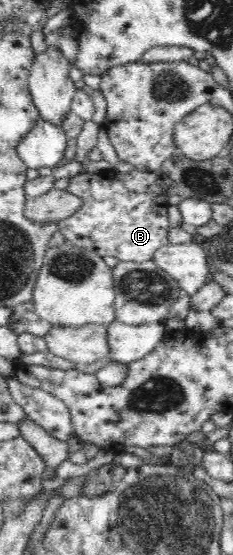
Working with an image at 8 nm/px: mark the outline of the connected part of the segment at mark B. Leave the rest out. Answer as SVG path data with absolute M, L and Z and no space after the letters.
M115 170L77 174L70 179L66 188L74 196L82 200L81 209L75 214L59 221L59 230L67 241L77 248L87 252L96 252L101 257L115 257L119 261L147 261L154 260L154 254L166 244L170 243L168 232L170 220L168 219L169 196L158 184L154 172L135 170L129 174L121 174Z

